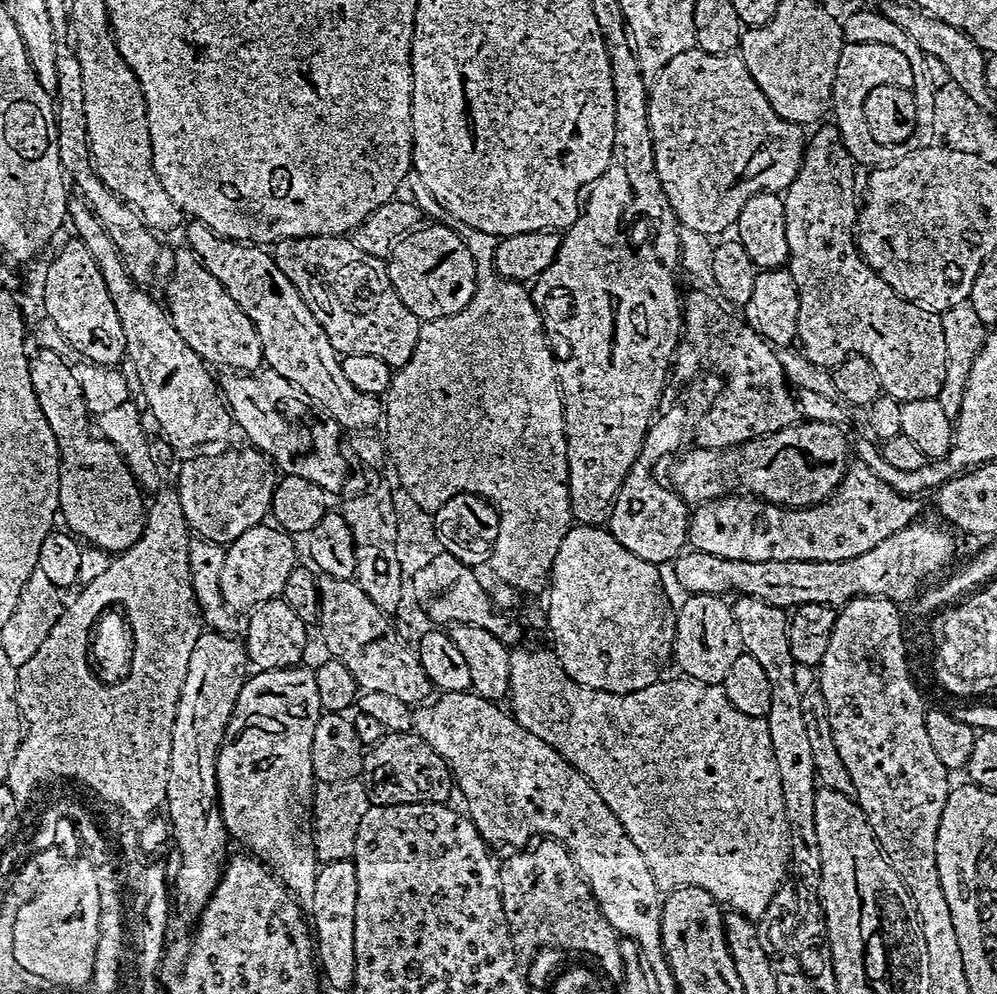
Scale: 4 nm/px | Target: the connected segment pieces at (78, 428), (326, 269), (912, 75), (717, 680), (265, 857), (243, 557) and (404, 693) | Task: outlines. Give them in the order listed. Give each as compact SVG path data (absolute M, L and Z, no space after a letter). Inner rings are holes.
M36 348L31 353L28 369L30 382L34 386L34 394L38 398L38 406L42 406L42 414L46 414L46 422L50 422L50 430L54 430L54 438L58 442L60 451L59 515L68 523L67 531L83 541L85 545L93 544L94 547L101 548L104 552L116 552L112 554L127 552L143 536L146 519L146 496L136 475L128 467L128 461L125 460L119 448L115 448L110 441L94 431L93 417L86 406L86 398L82 398L82 386L78 386L78 378L74 378L70 366L62 356L54 350Z
M348 236L286 238L274 245L274 255L278 270L282 270L282 274L294 282L306 306L314 309L318 322L330 338L330 346L334 346L337 354L341 357L370 354L370 358L382 358L382 362L389 364L393 370L411 363L422 339L422 321L406 310L398 290L392 285L388 265L381 257L366 254L366 250L358 250L358 246L354 246Z
M858 42L845 44L840 51L840 61L836 71L836 81L832 91L831 111L836 112L835 127L840 130L840 143L849 152L857 165L883 166L889 163L889 145L878 142L874 138L874 130L870 130L870 122L866 118L866 100L875 87L893 84L911 89L918 77L918 71L910 58L896 50L894 46L886 46L878 42Z
M689 595L678 612L675 663L687 679L698 684L723 685L741 656L745 655L740 623L734 618L732 604L717 596Z
M310 667L257 671L244 683L238 705L240 733L225 743L218 765L218 803L229 835L241 840L251 855L263 864L298 901L301 909L313 907L318 887L318 859L314 843L314 786L312 769L314 730L322 715L316 673Z
M271 523L255 524L227 549L222 580L224 603L244 614L268 600L277 599L289 587L296 568L296 544L291 535Z
M321 575L318 591L327 655L342 662L342 666L354 674L357 689L368 694L394 694L401 702L413 706L423 705L433 695L432 683L417 649L400 637L399 630L388 621L391 620L389 613L382 611L355 579Z

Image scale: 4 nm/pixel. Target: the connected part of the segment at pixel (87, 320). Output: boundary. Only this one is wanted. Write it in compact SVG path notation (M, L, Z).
M71 238L56 252L56 257L44 272L44 312L47 319L62 330L62 338L80 356L95 364L119 365L126 356L126 338L122 334L122 322L118 322L118 310L110 302L110 290L98 270L98 262L86 250L79 238Z

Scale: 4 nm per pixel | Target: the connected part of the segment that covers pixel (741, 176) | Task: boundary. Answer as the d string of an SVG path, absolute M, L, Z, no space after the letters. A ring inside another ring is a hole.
M697 46L678 54L678 58L672 58L670 62L661 70L655 73L654 83L650 88L648 97L648 117L650 118L650 130L652 131L652 141L654 142L654 158L656 159L656 169L660 175L660 181L664 187L666 198L670 206L676 211L676 219L688 232L697 232L709 238L715 238L719 232L724 232L728 227L735 225L744 212L745 206L762 192L783 193L795 182L799 175L804 157L806 155L806 141L804 142L805 129L801 125L783 120L776 113L774 106L770 104L764 91L758 82L750 74L750 70L745 66L743 60L736 54L721 54L719 52L706 52Z

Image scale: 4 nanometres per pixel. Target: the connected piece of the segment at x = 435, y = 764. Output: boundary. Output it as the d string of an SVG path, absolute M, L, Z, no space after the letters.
M412 732L385 735L366 760L368 798L380 808L407 804L448 804L454 792L454 775L448 763Z

